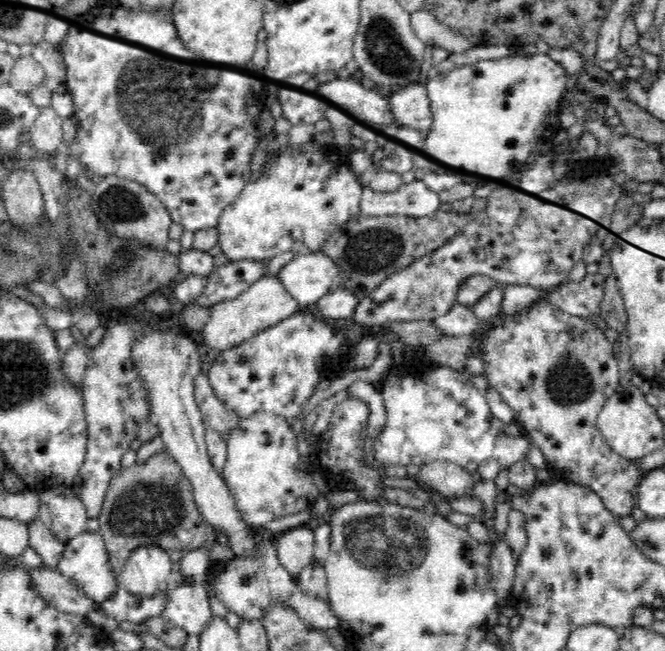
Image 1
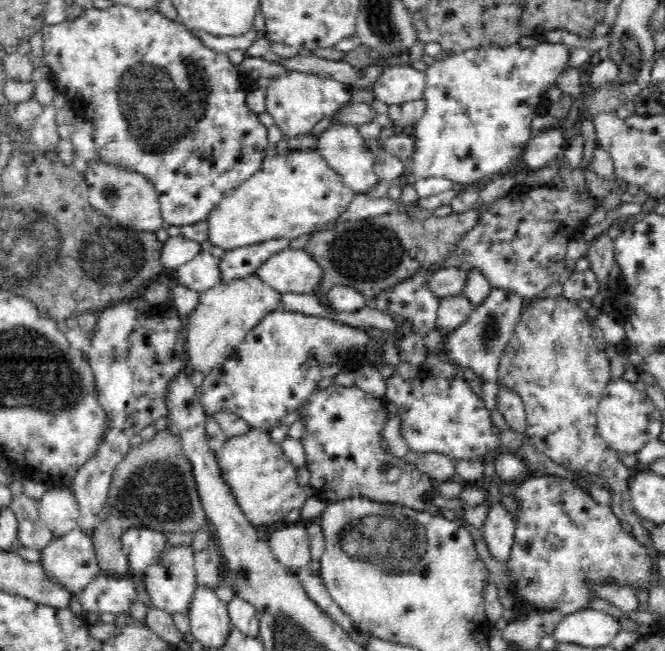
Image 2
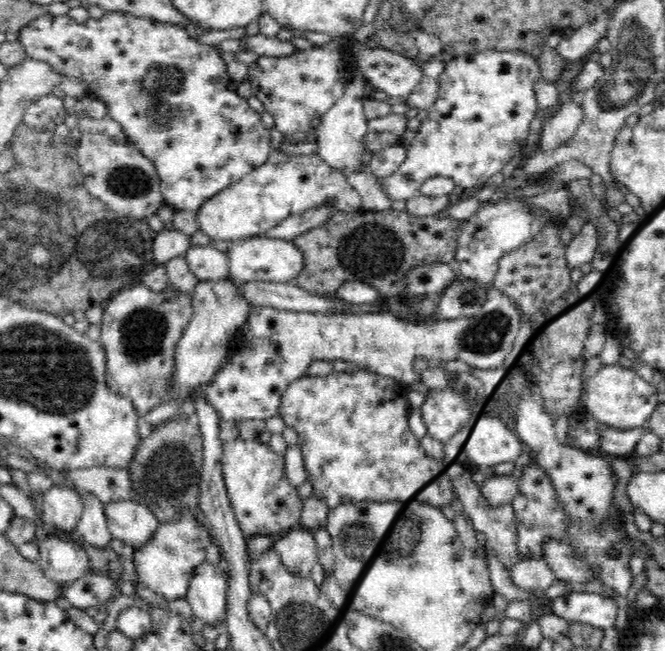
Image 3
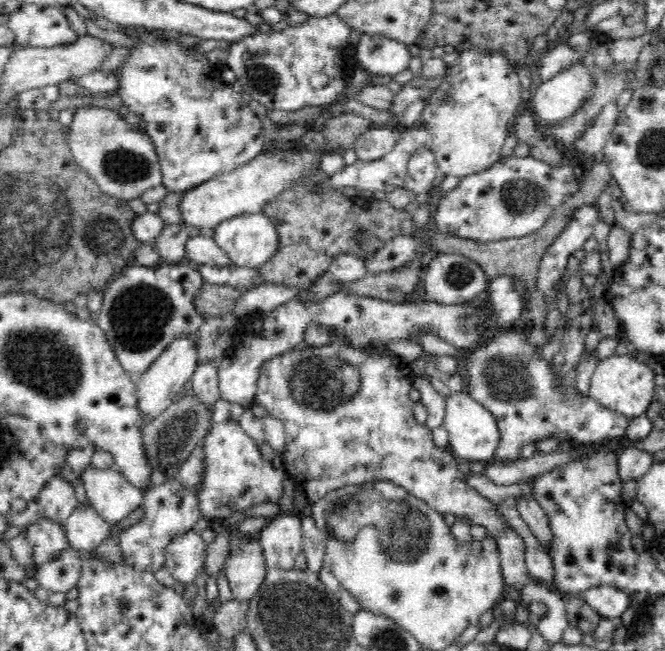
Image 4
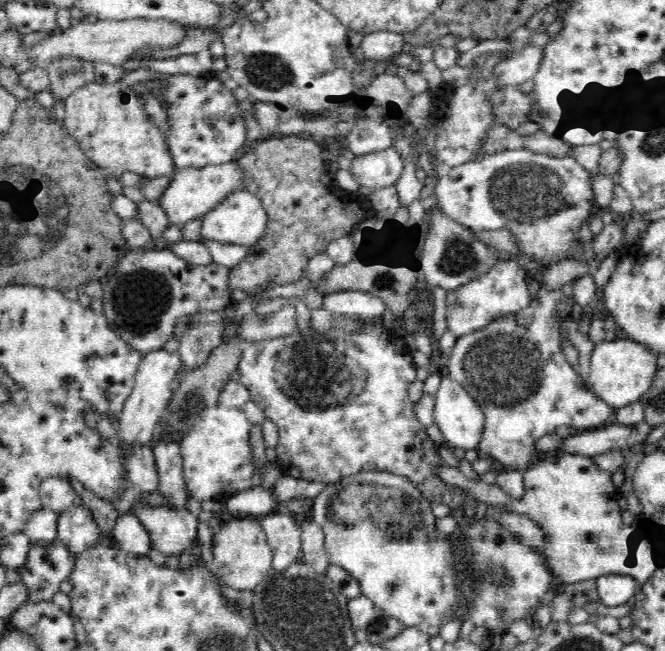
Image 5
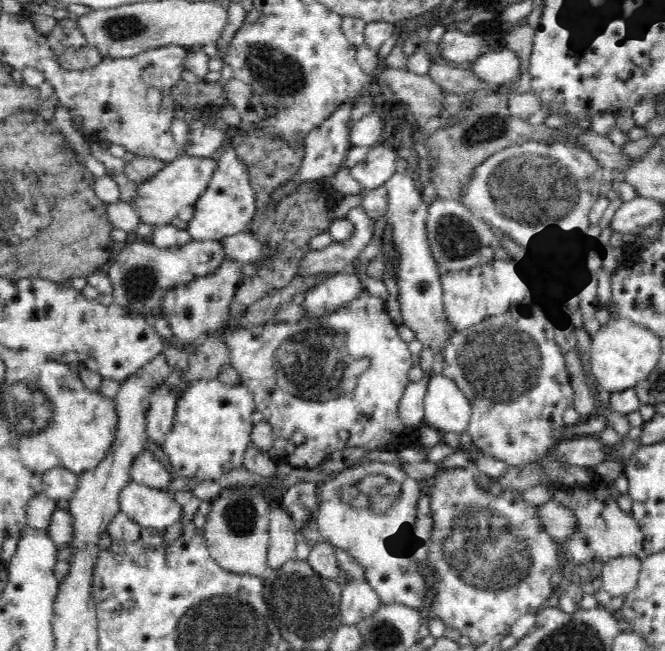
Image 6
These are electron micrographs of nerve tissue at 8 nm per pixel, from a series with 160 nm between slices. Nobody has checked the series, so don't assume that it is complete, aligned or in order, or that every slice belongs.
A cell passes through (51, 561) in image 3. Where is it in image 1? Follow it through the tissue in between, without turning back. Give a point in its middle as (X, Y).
(86, 560)

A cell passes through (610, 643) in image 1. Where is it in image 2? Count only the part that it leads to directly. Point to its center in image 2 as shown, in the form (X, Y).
(593, 629)

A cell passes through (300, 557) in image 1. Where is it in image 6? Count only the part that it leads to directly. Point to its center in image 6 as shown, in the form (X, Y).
(283, 527)

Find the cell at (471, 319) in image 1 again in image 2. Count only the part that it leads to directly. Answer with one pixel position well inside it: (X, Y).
(452, 311)

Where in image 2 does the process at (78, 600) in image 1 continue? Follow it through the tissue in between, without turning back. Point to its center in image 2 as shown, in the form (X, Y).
(7, 571)

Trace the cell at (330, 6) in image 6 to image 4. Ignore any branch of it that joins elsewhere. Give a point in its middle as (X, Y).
(400, 6)

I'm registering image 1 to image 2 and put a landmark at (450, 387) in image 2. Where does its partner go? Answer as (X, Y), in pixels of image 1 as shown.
(453, 379)

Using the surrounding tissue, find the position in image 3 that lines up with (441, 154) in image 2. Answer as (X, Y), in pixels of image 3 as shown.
(448, 161)

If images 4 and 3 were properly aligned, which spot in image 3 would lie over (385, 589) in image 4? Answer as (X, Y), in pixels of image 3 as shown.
(375, 580)

